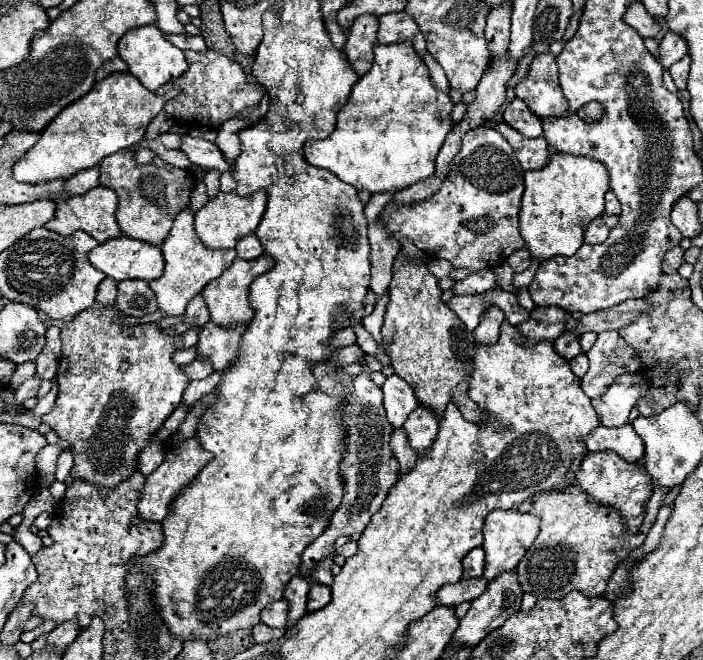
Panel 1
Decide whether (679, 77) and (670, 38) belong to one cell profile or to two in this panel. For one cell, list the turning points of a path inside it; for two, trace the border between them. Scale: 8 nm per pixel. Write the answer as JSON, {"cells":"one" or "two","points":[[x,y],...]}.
{"cells":"two","points":[[669,69],[672,67],[672,64],[679,62],[680,60],[682,60],[682,58],[684,58],[684,56],[688,55]]}

